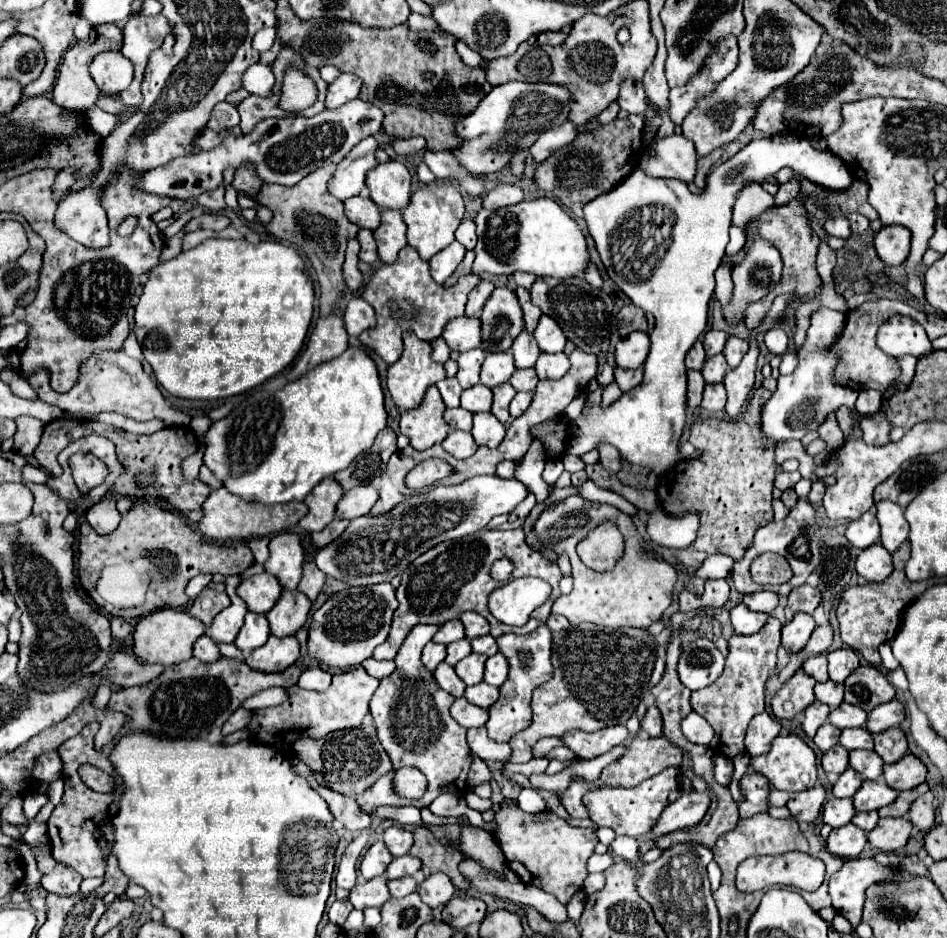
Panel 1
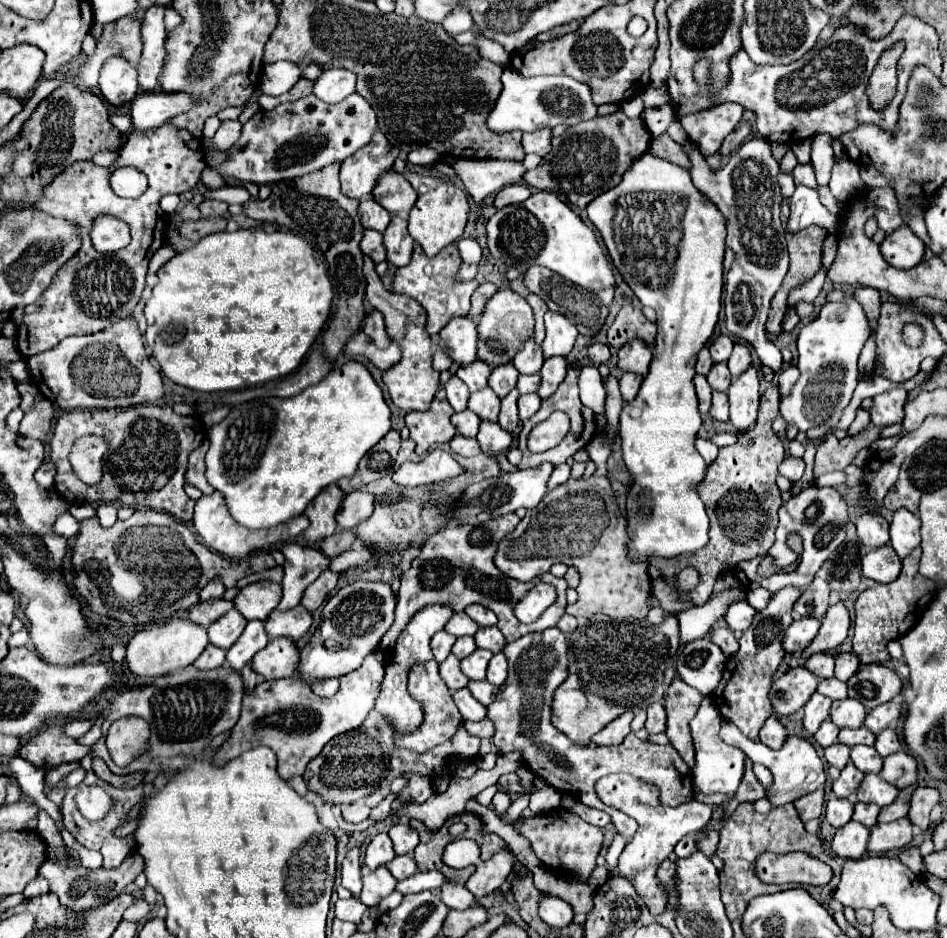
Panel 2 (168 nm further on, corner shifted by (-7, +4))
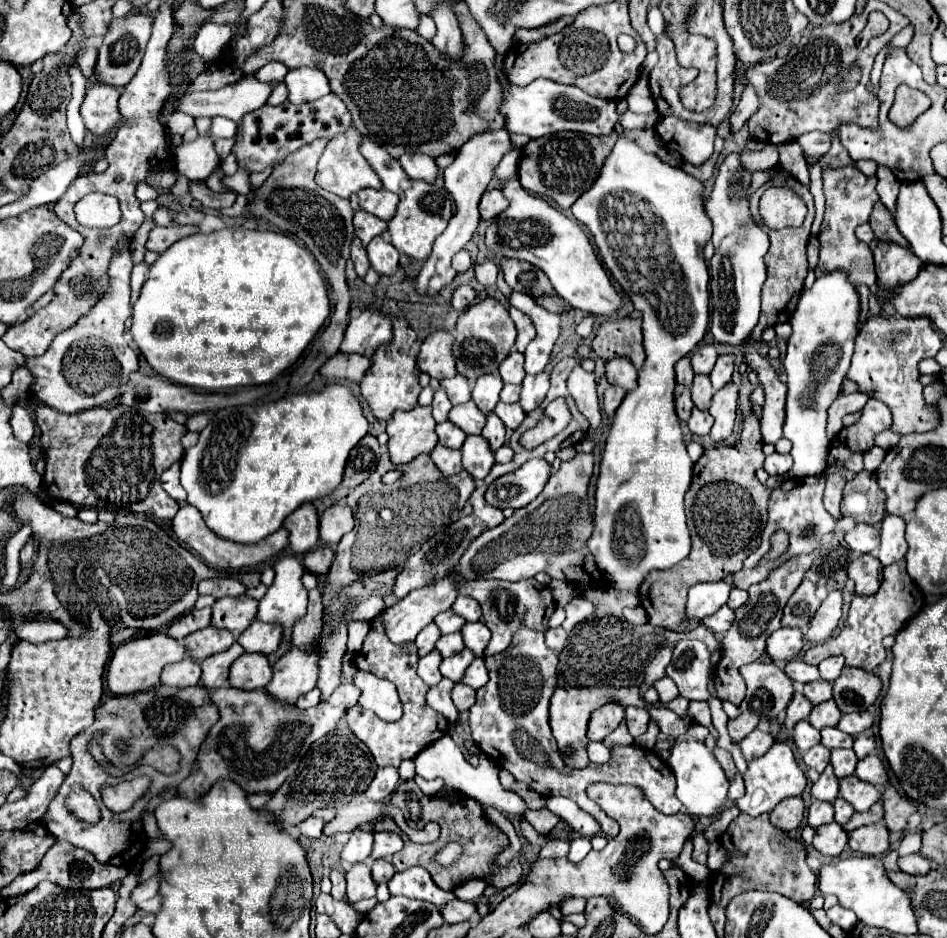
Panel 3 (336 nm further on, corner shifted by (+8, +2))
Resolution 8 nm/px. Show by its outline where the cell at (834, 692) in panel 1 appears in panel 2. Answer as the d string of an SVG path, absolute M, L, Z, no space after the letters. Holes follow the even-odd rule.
M837 677L823 679L819 683L819 689L817 691L821 695L825 695L825 697L831 697L831 699L847 699L847 683L839 681Z

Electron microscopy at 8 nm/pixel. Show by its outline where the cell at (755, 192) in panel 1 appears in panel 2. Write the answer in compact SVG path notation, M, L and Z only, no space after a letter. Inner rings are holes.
M763 139L745 141L731 159L717 171L711 171L705 163L703 153L693 143L683 145L689 157L689 173L695 187L709 199L715 201L719 211L727 219L727 245L735 253L731 271L725 275L725 323L729 333L747 339L763 365L779 371L783 367L781 351L767 339L765 319L769 313L769 301L781 287L787 267L789 253L785 241L785 229L779 221L779 207L783 203L781 189L777 185L779 163L771 157L771 147ZM765 263L765 265L761 265Z

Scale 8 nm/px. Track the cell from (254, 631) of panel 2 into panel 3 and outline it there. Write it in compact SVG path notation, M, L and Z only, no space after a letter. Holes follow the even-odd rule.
M234 643L228 651L222 651L218 655L212 655L208 659L204 659L200 663L202 667L202 677L200 677L200 685L208 691L214 691L218 687L222 687L228 679L228 669L234 663L234 659L238 659L244 653L244 649Z

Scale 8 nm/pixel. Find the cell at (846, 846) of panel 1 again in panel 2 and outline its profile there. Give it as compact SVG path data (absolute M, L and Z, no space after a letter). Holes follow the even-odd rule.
M849 821L847 825L837 829L831 847L833 853L843 859L861 859L867 853L867 839L869 829L865 825L859 825L857 821Z

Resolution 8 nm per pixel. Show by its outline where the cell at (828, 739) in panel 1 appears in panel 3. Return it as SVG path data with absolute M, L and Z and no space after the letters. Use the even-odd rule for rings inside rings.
M800 721L800 723L794 727L792 737L794 737L794 743L798 745L798 749L800 749L802 753L820 743L820 731L814 729L808 721Z

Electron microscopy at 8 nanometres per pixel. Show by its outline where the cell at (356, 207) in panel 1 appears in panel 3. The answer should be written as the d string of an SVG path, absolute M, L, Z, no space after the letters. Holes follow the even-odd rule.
M356 211L354 213L354 229L356 235L360 237L360 241L364 243L364 247L378 235L382 235L386 231L386 221L366 213L366 211Z

